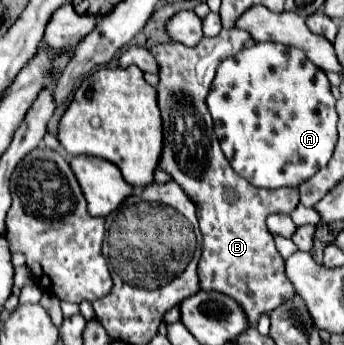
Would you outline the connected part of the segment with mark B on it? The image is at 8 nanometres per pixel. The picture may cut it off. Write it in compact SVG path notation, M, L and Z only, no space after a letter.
M235 28L221 30L217 38L203 38L193 48L181 42L167 42L153 46L151 52L161 66L157 100L163 116L165 148L159 168L167 170L197 206L199 228L203 234L203 254L197 268L199 286L201 290L215 290L239 302L249 328L257 328L261 314L273 312L285 300L293 300L295 296L295 290L285 276L285 262L275 250L265 220L271 214L291 214L299 204L299 192L297 188L255 188L237 176L219 148L205 104L221 60L235 56L251 38L245 30Z

